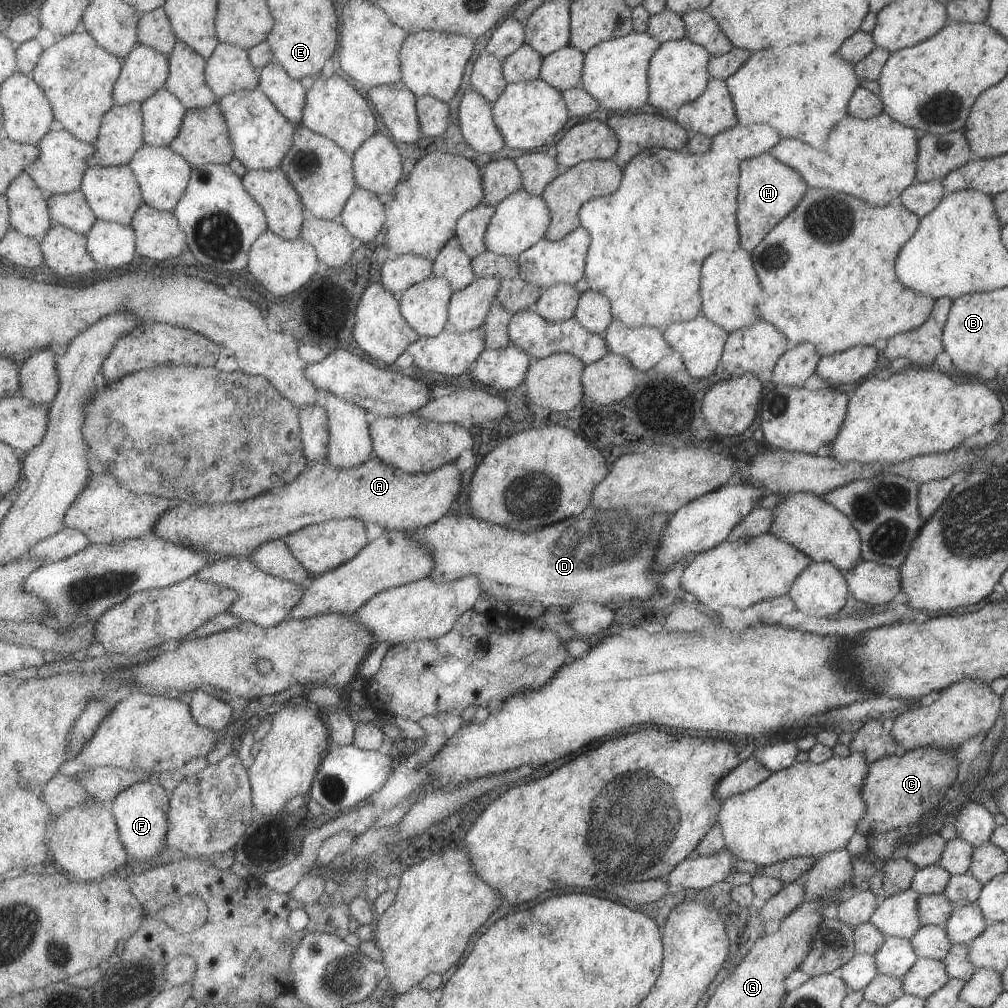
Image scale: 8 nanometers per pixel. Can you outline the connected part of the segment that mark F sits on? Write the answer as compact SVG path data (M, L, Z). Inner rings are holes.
M150 778L123 790L114 800L111 809L118 822L121 838L130 856L153 858L168 853L167 833L169 832L169 813L171 792L165 790L158 781Z

